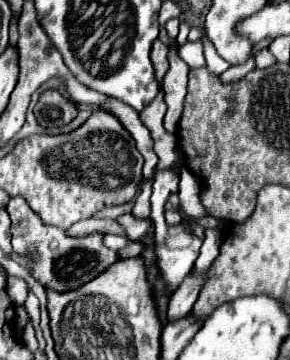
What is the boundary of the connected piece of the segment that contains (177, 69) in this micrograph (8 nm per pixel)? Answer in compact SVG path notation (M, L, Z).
M169 49L169 71L163 79L163 91L165 91L165 103L167 103L167 115L165 115L165 129L169 133L177 131L177 123L181 119L183 111L183 99L187 95L187 73L189 67L185 61L177 55L177 49Z

